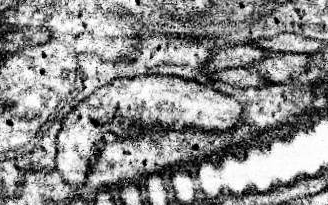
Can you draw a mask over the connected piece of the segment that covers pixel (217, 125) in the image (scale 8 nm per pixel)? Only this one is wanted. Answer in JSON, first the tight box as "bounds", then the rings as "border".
{"bounds":[56,76,242,184],"border":[[[176,76],[116,78],[92,92],[68,116],[64,116],[62,130],[58,132],[56,168],[70,184],[82,184],[86,180],[90,158],[98,152],[97,144],[103,139],[102,128],[108,128],[112,118],[140,120],[148,126],[160,124],[170,130],[188,126],[204,130],[230,130],[238,124],[240,114],[242,106],[232,96],[216,92],[212,86],[204,86],[194,80],[182,80]]]}

